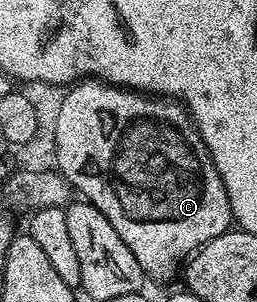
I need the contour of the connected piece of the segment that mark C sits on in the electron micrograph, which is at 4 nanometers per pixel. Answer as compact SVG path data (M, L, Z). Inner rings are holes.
M83 79L69 86L65 90L57 116L54 159L57 172L66 178L71 190L78 192L79 189L82 192L79 194L97 207L104 215L104 219L108 219L108 223L112 223L112 227L116 227L116 235L120 235L120 239L124 239L124 243L128 243L128 251L132 251L132 255L136 255L136 263L140 263L143 274L149 280L151 277L154 281L170 281L177 273L179 276L187 258L231 228L232 218L228 203L228 191L212 163L212 155L208 151L204 139L198 133L198 129L194 126L194 120L187 113L186 106L173 99L159 99L154 95L143 95L121 85L107 85L105 81L97 79Z

